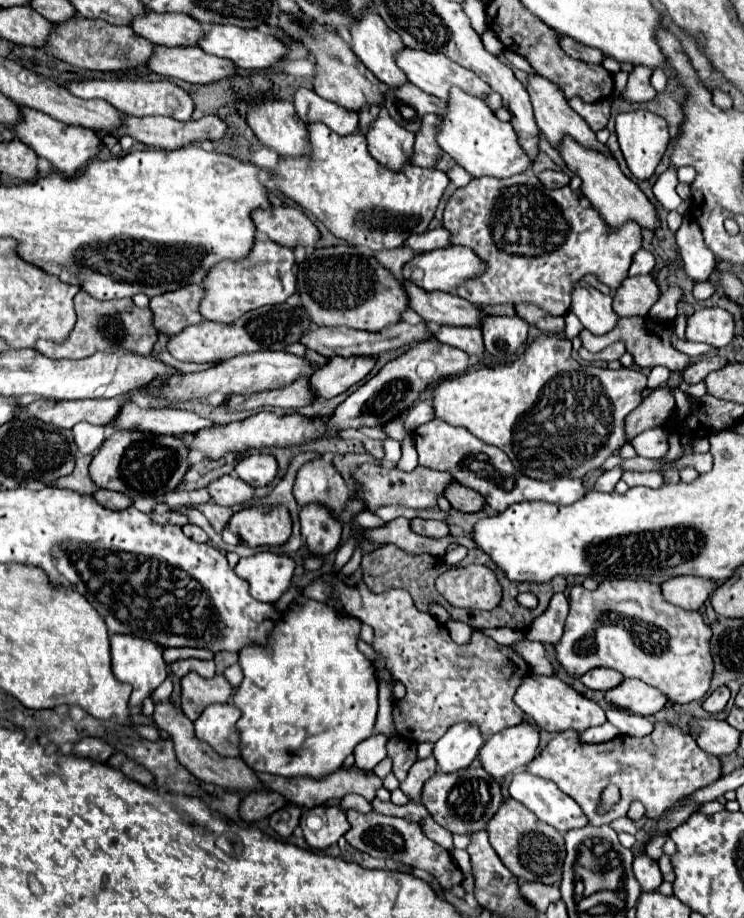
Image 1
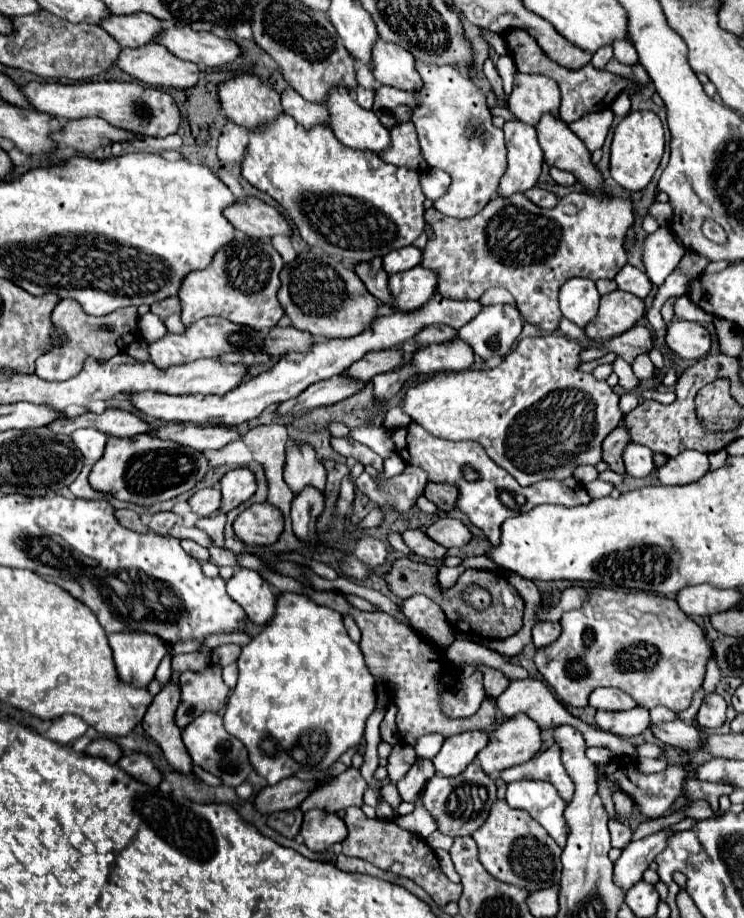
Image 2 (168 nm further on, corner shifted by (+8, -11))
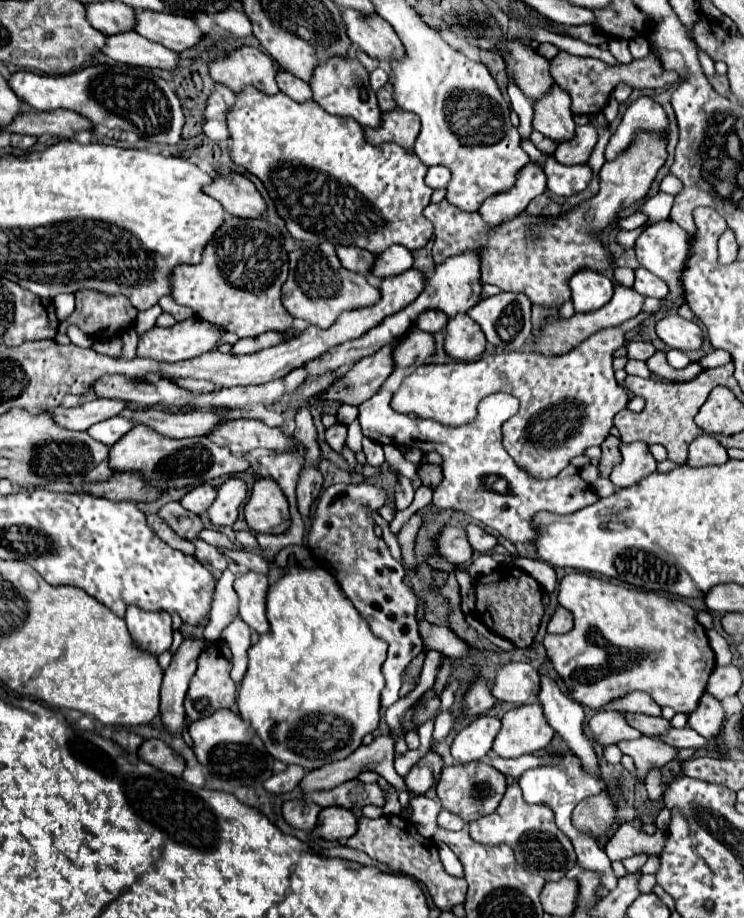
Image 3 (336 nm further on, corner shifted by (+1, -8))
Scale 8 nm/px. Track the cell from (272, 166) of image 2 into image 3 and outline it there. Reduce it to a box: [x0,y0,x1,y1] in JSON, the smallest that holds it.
[226,86,434,254]

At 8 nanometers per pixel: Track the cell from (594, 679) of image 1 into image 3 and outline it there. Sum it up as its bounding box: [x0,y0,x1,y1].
[610,692,662,716]

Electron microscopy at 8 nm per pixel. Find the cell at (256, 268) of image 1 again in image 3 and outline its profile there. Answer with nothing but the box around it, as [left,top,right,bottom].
[172,216,292,338]

